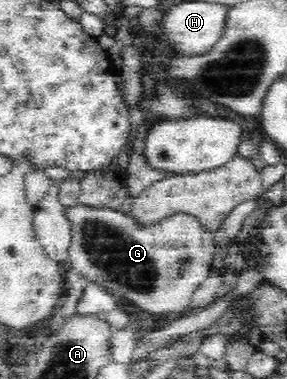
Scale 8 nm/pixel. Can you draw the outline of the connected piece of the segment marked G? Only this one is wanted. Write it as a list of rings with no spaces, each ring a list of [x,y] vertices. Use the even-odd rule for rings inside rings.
[[[70,204],[68,207],[64,208],[64,213],[70,221],[70,233],[72,233],[72,240],[70,240],[70,246],[68,246],[68,262],[70,263],[70,268],[74,268],[77,272],[81,273],[88,282],[95,282],[96,284],[104,285],[113,295],[116,295],[121,299],[121,302],[127,300],[128,303],[133,303],[138,306],[144,312],[150,315],[164,315],[172,312],[180,312],[182,308],[186,308],[188,304],[192,301],[192,296],[194,291],[206,280],[208,273],[212,267],[212,257],[213,257],[213,244],[214,244],[214,234],[207,231],[201,224],[200,221],[191,214],[187,212],[172,212],[164,218],[164,220],[153,221],[152,224],[141,224],[135,218],[130,215],[123,215],[119,211],[112,208],[98,208],[97,206],[92,206],[88,204]]]

